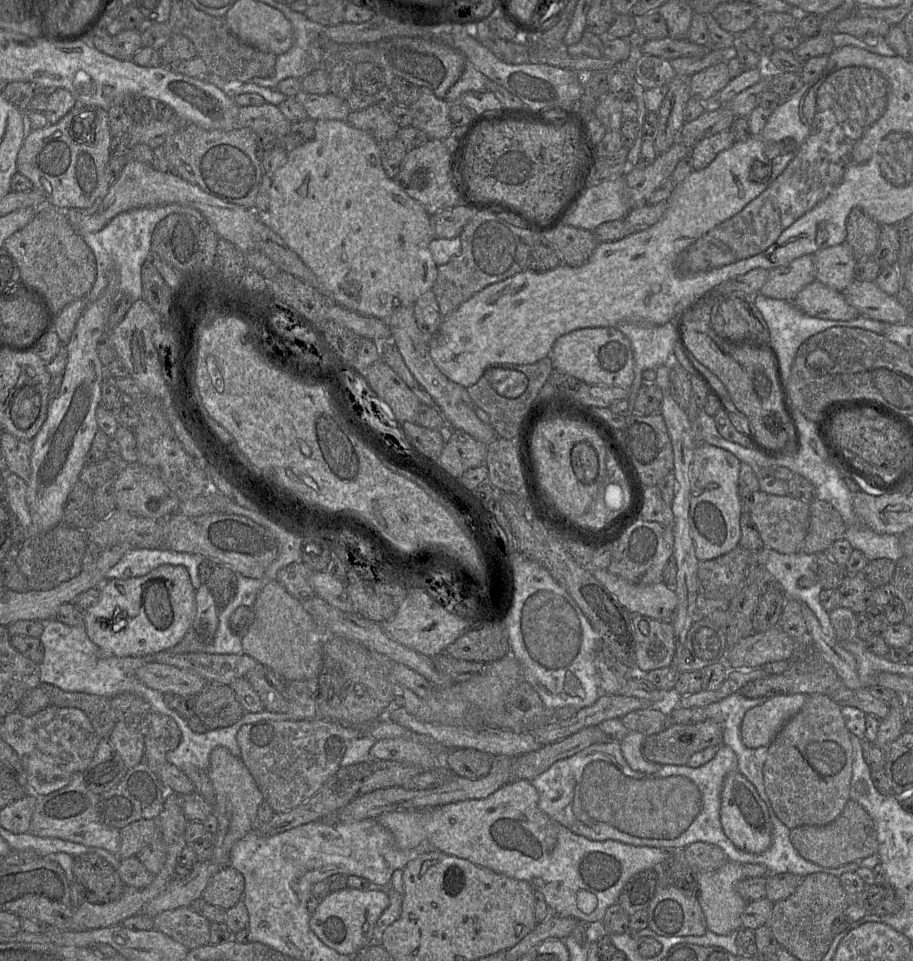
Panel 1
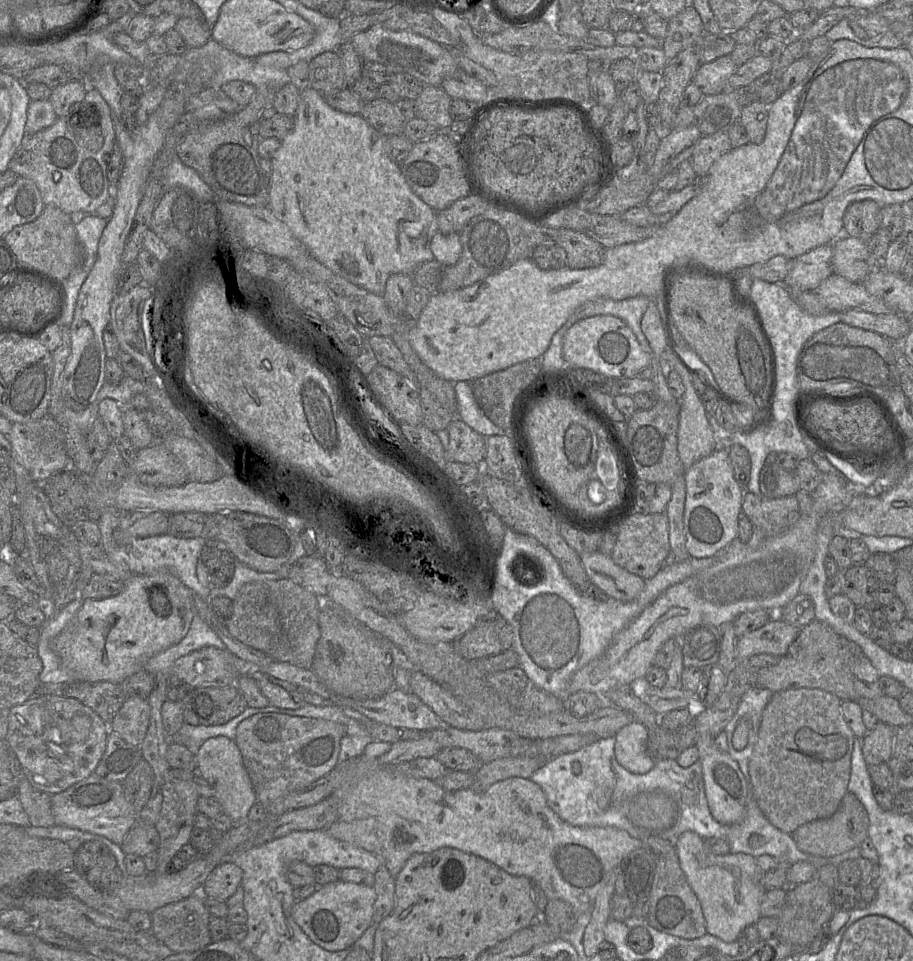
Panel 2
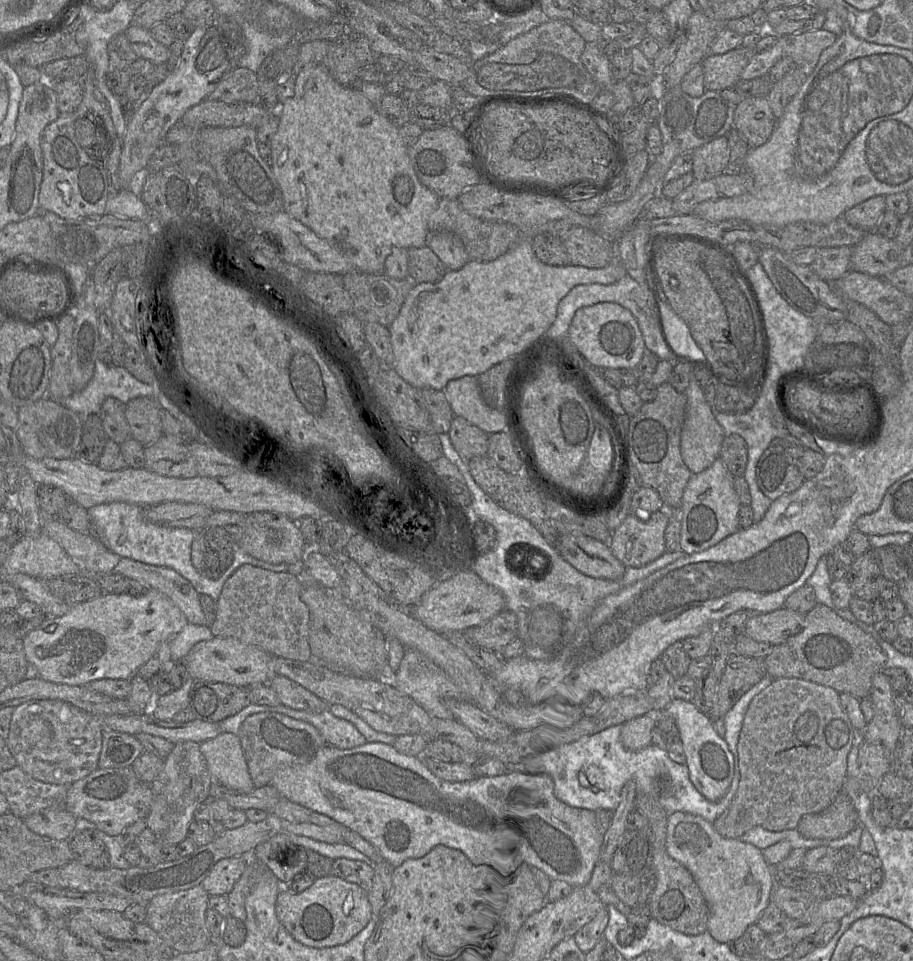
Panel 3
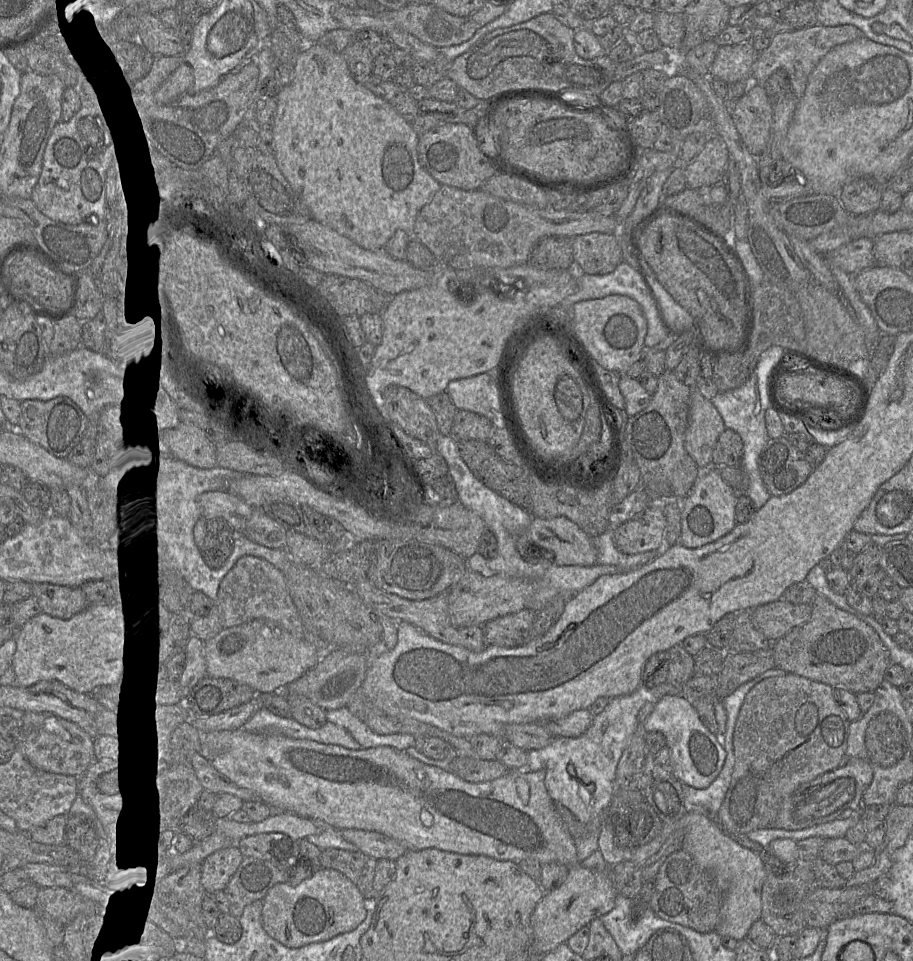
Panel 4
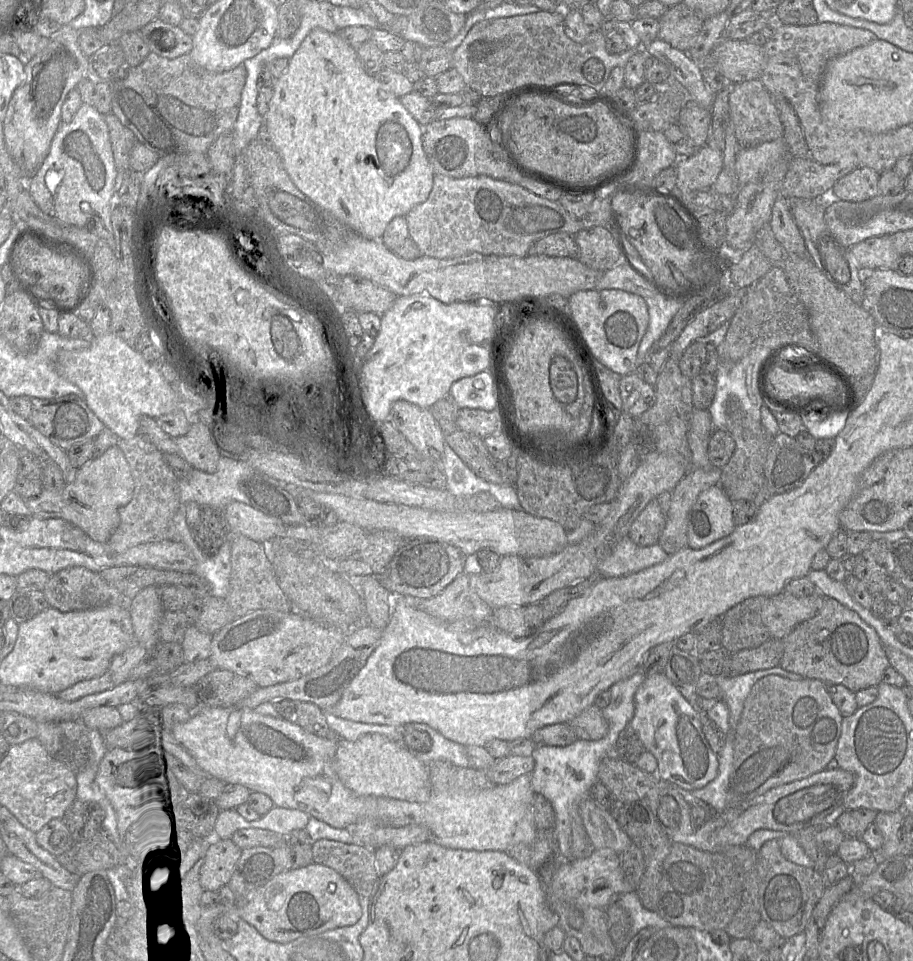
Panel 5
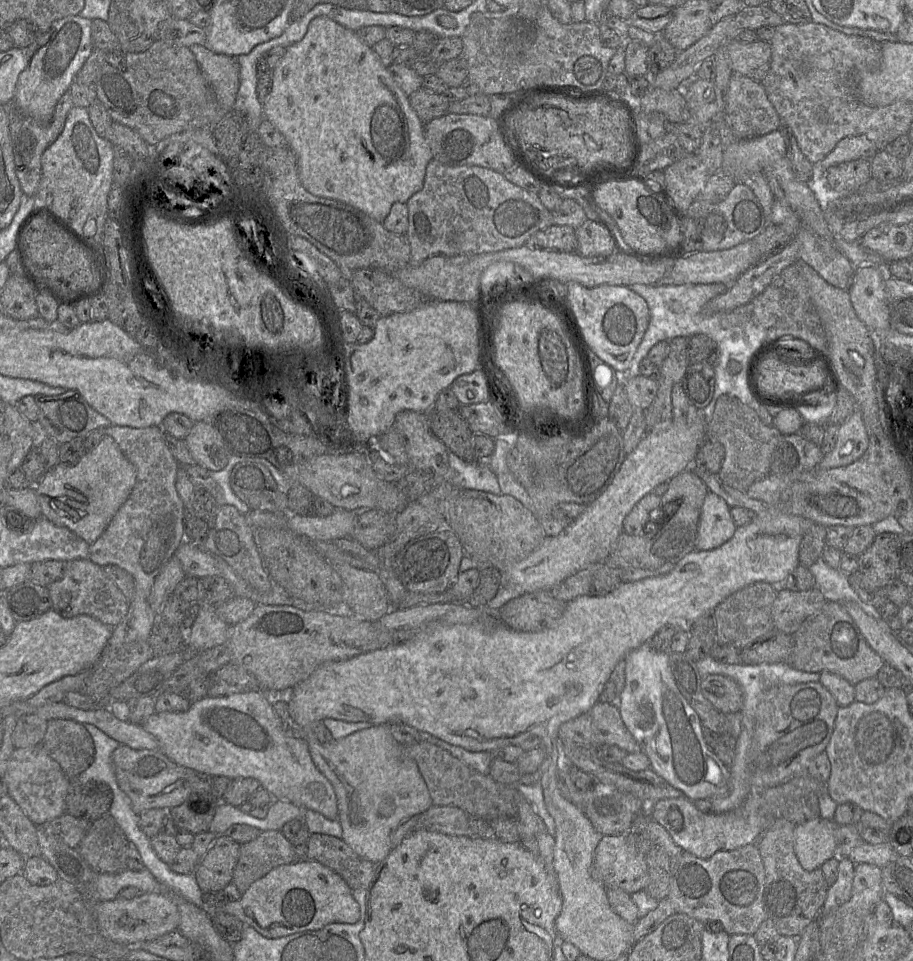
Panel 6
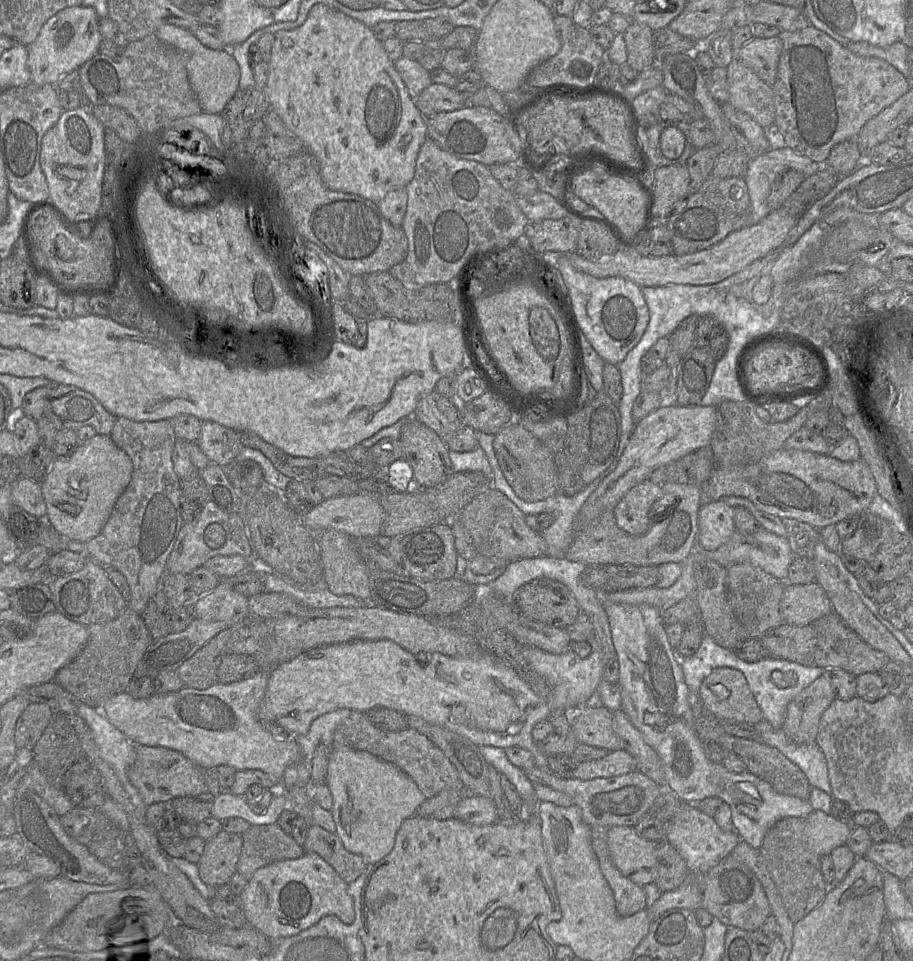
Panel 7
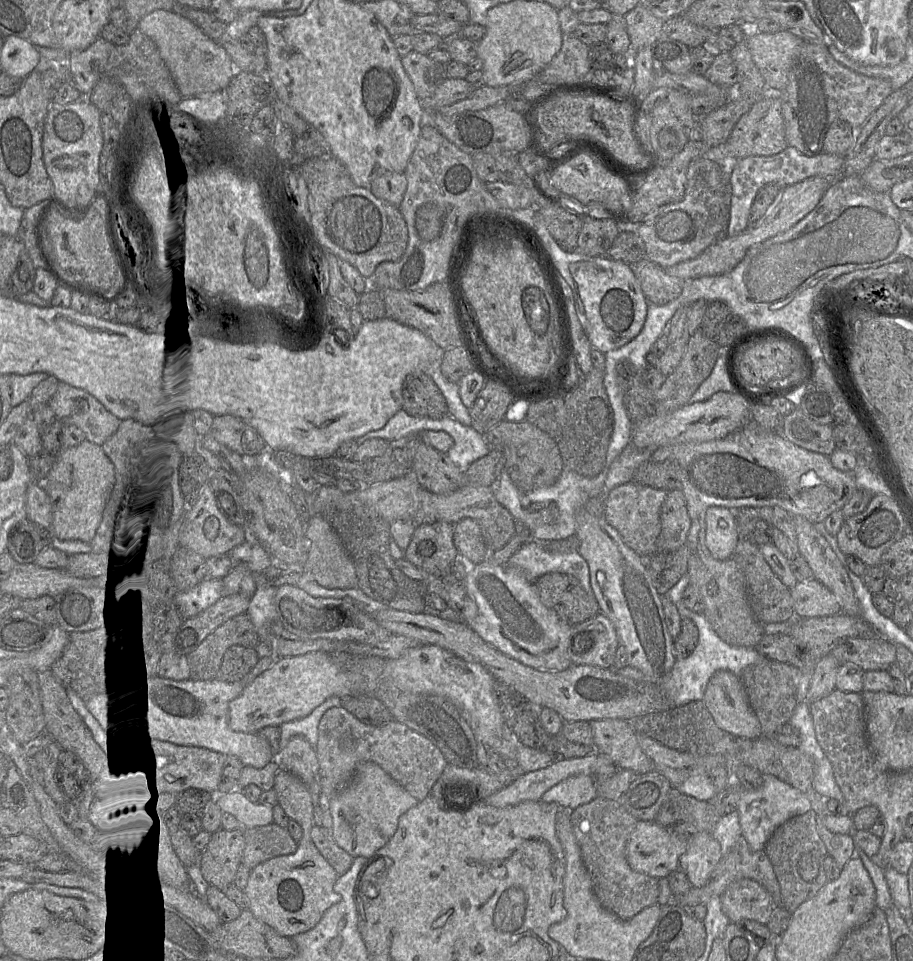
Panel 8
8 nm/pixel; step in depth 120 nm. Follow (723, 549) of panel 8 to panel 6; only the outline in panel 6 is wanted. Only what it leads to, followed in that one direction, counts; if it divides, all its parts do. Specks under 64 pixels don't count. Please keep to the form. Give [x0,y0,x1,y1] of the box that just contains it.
[696,492,736,550]

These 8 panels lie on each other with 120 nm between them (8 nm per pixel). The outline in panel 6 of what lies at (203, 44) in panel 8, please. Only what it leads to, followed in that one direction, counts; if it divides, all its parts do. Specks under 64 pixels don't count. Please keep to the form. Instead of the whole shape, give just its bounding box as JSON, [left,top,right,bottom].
[189,45,240,110]

